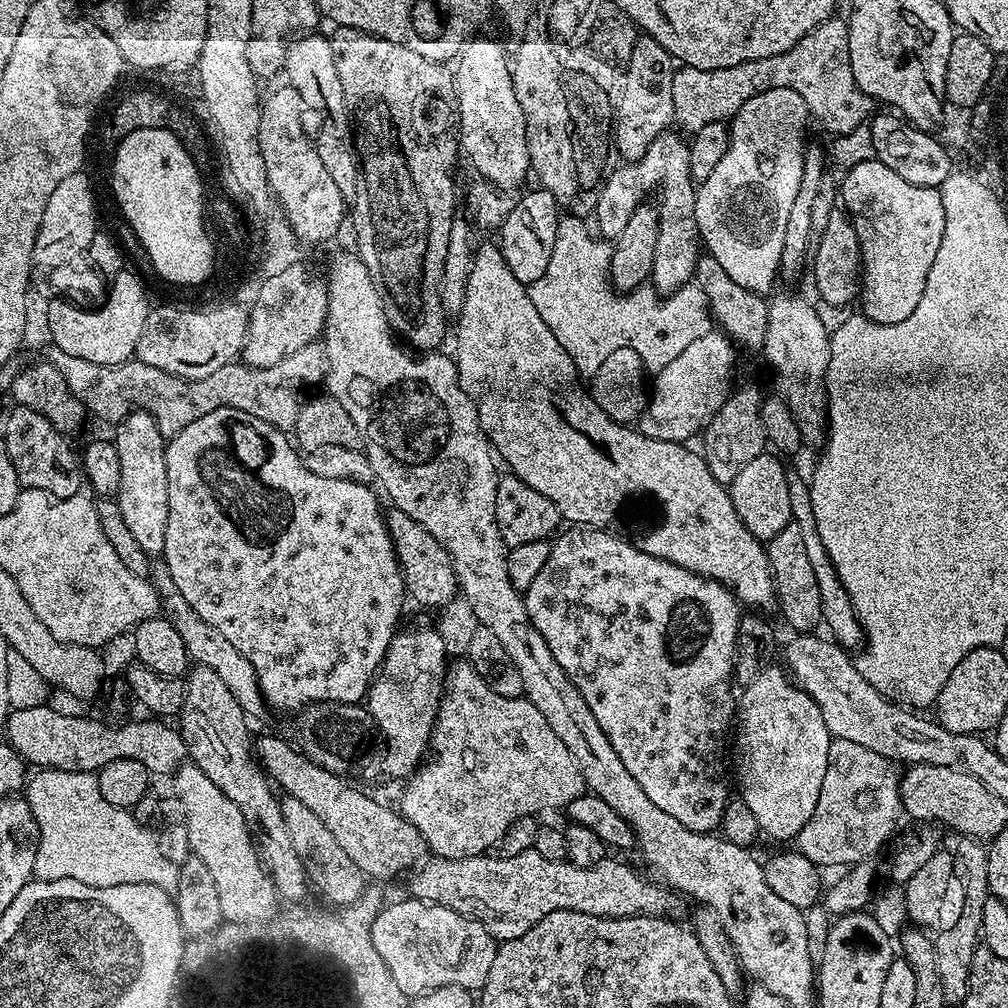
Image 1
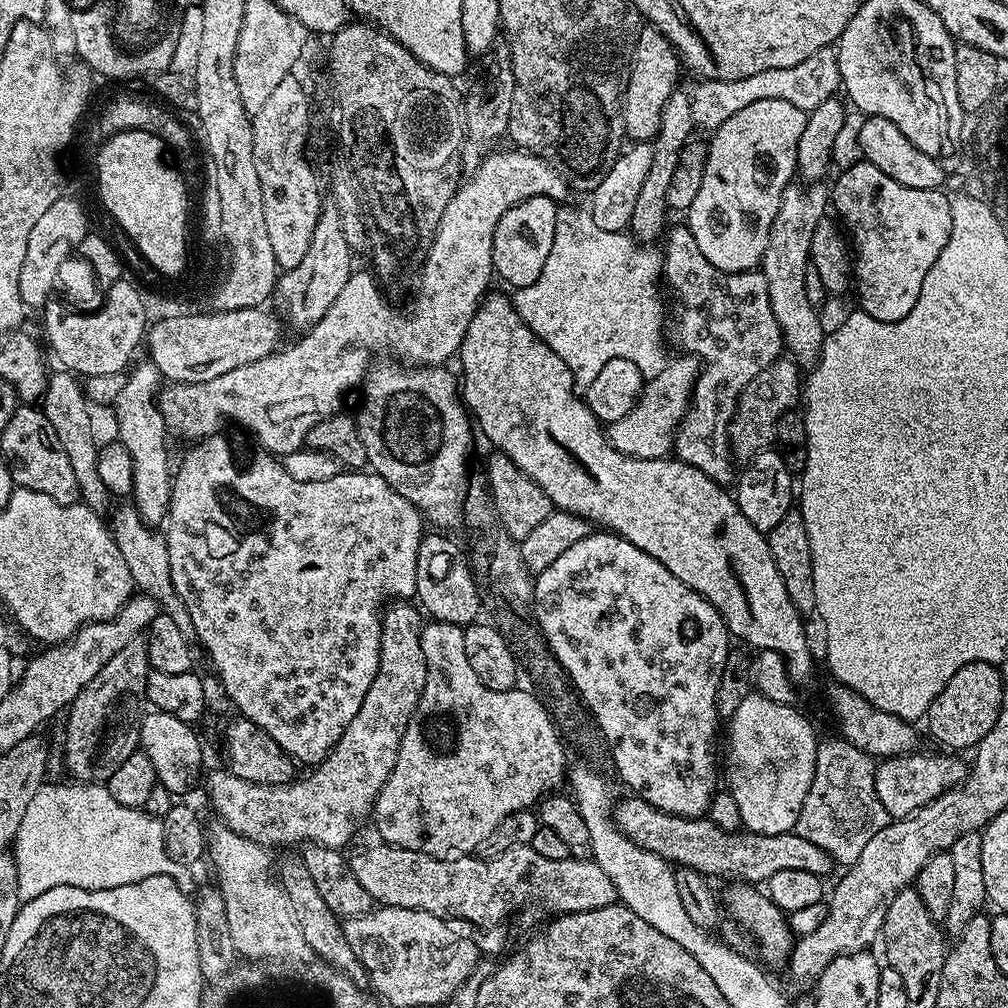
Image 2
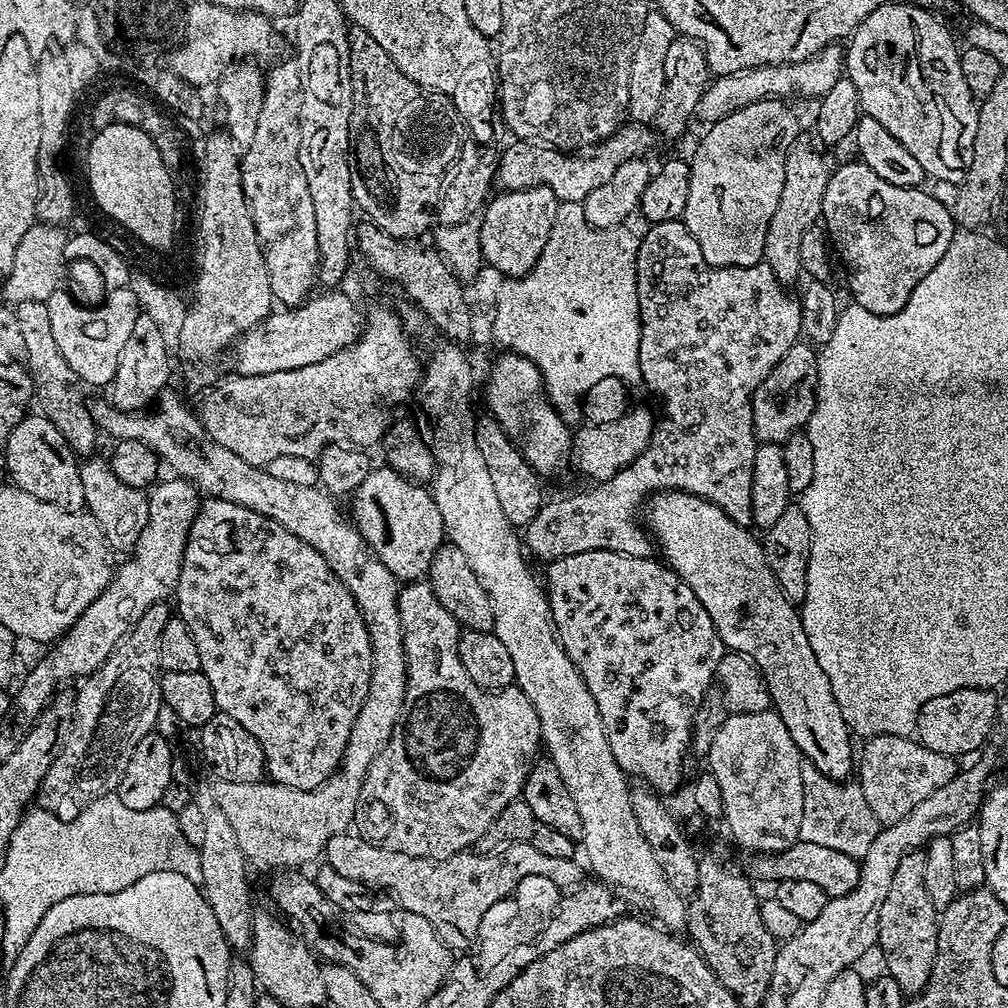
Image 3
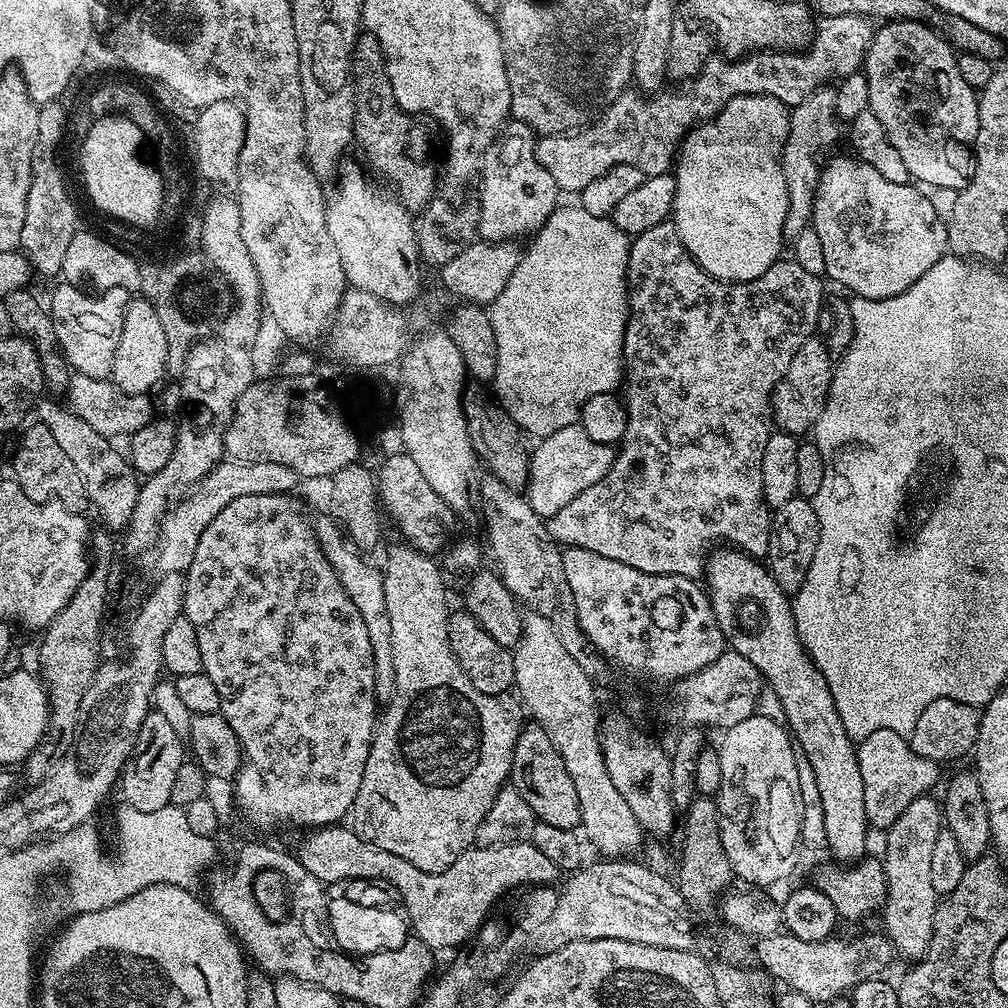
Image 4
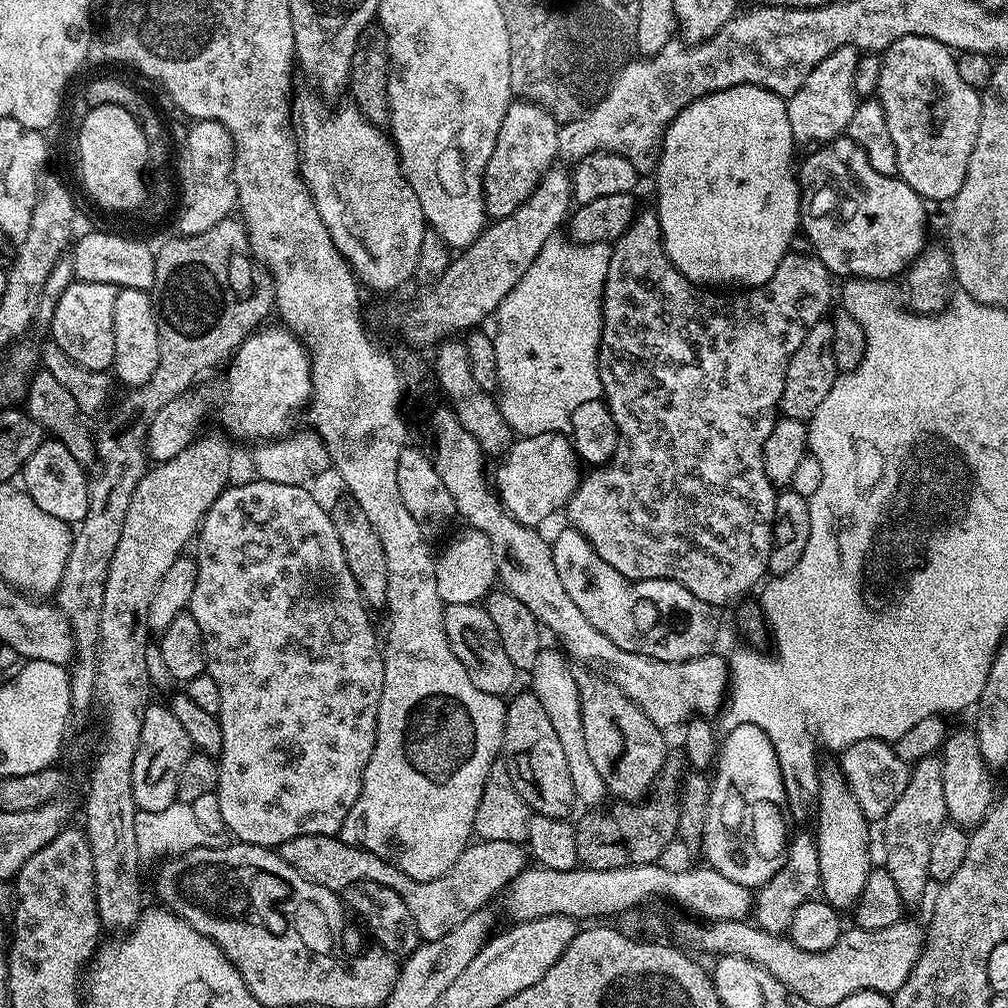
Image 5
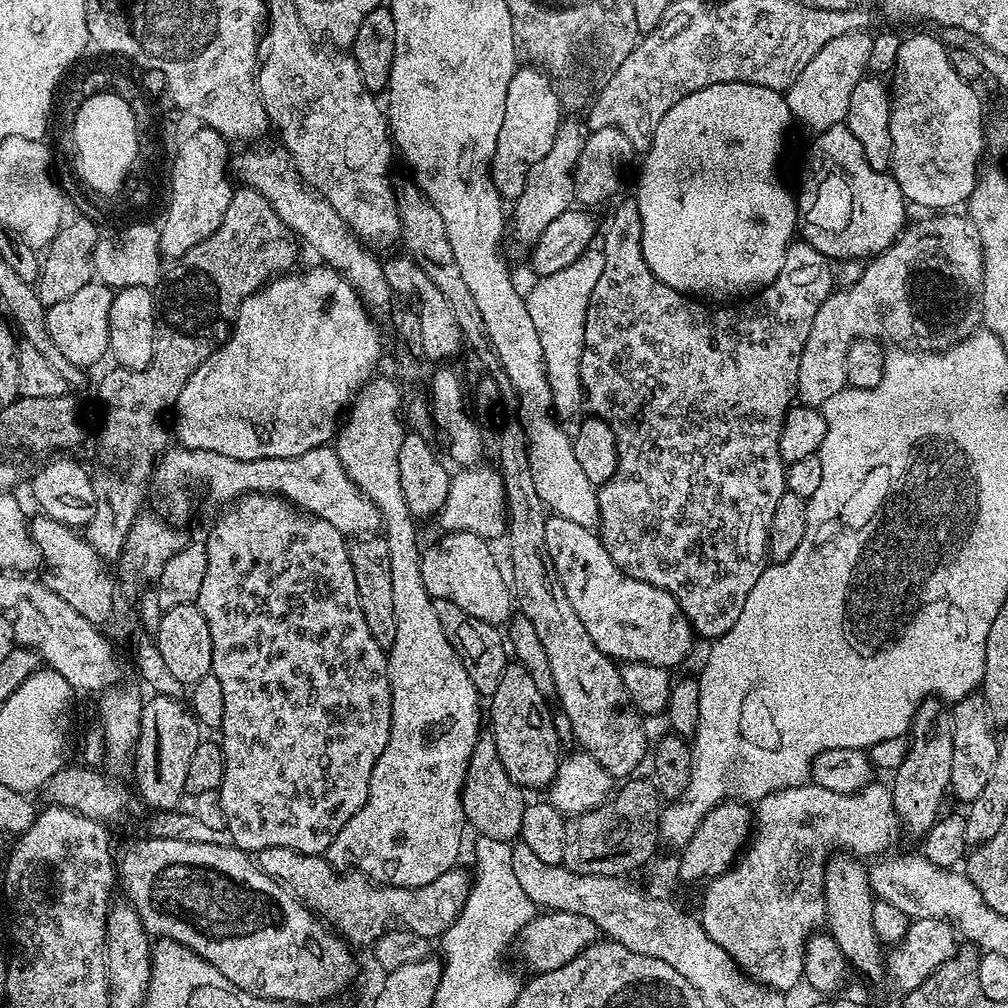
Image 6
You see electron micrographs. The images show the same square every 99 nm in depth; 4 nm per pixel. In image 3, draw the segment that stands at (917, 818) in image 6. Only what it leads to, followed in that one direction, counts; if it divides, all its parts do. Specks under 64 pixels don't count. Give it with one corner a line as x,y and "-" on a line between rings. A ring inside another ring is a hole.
923,851
906,854
894,870
886,902
882,902
882,914
878,914
878,952
884,955
887,975
904,991
905,997
919,996
930,982
930,970
934,970
934,958
938,954
938,910
930,902
926,891
926,858

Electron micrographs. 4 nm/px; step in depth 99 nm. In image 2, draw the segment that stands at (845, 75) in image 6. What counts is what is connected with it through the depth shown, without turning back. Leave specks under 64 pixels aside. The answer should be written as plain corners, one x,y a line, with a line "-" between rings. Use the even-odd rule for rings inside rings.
827,183
789,184
774,218
762,261
762,271
770,294
770,310
774,310
774,318
778,318
778,326
784,335
784,348
787,355
801,366
815,365
824,345
825,333
819,324
820,313
806,298
805,270
810,261
810,242
814,238
814,226
825,219
827,212
824,211
829,211
829,208
830,188

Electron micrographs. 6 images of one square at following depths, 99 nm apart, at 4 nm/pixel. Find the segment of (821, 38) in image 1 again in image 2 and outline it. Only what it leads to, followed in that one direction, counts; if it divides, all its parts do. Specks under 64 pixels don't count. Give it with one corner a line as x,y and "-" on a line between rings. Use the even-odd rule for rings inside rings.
829,46
806,58
806,62
798,62
798,66
762,70
741,80
704,80
696,89
691,89
690,110
694,114
694,125
697,129
715,130
722,126
722,122
726,122
726,118
730,118
730,114
738,114
738,110
750,106
750,102
781,100
810,113
822,105
822,102
835,97
841,88
836,50

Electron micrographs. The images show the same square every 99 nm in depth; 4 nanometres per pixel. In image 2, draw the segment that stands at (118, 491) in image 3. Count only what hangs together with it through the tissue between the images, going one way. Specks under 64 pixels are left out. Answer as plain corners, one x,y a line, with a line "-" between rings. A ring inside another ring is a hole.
131,502
121,504
124,505
121,508
120,505
113,507
110,513
110,531
122,558
126,558
126,566
130,566
130,578
133,585
143,595
156,599
160,604
161,613
174,618
174,623
178,626
178,630
182,630
182,634
190,638
195,637
194,622
190,622
190,614
182,598
178,598
174,590
174,582
170,578
170,554
167,539
161,533
159,536
156,533
159,531
140,517
135,504

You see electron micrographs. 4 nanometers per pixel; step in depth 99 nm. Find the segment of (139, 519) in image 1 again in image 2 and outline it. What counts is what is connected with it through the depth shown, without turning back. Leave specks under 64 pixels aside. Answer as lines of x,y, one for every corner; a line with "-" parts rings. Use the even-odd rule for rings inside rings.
151,362
143,363
136,369
133,367
125,375
124,385
114,405
114,411
116,411
115,435
122,442
122,446
126,446
126,450
130,450
130,458
134,458
134,486
130,497
131,503
135,504
138,514
147,524
160,526
168,518
174,464
168,461
170,433
162,418
158,403
162,377

